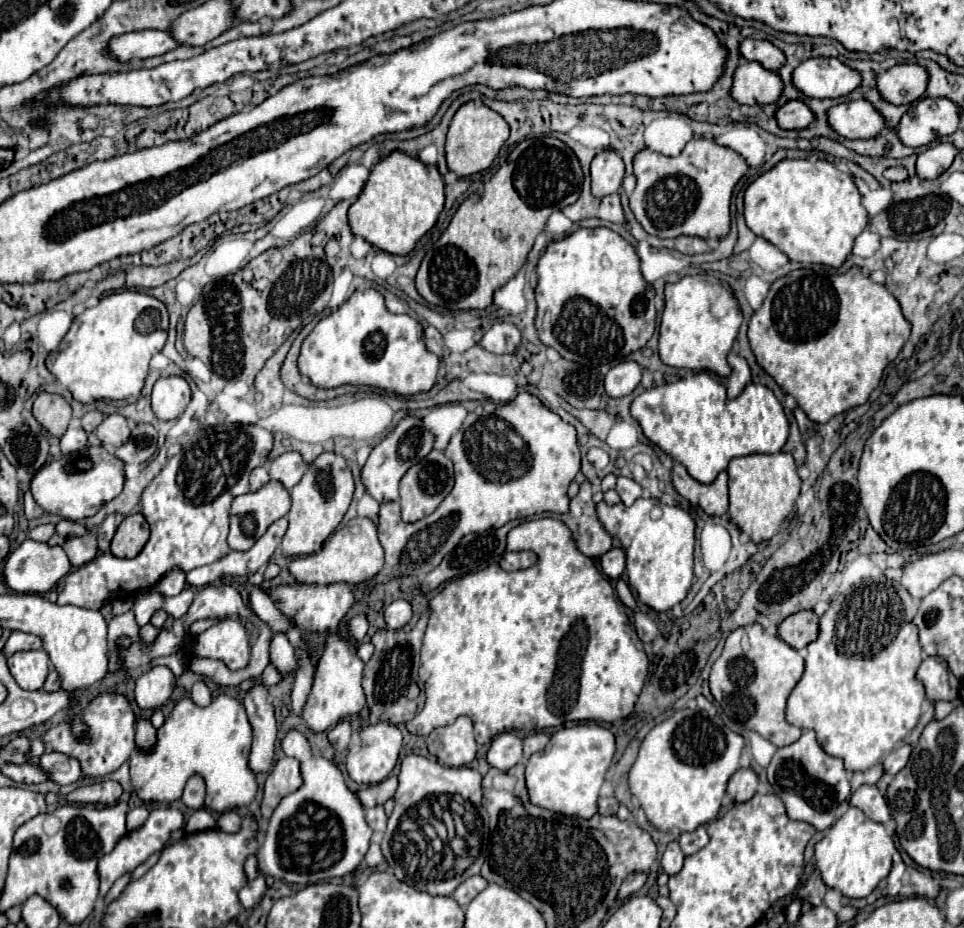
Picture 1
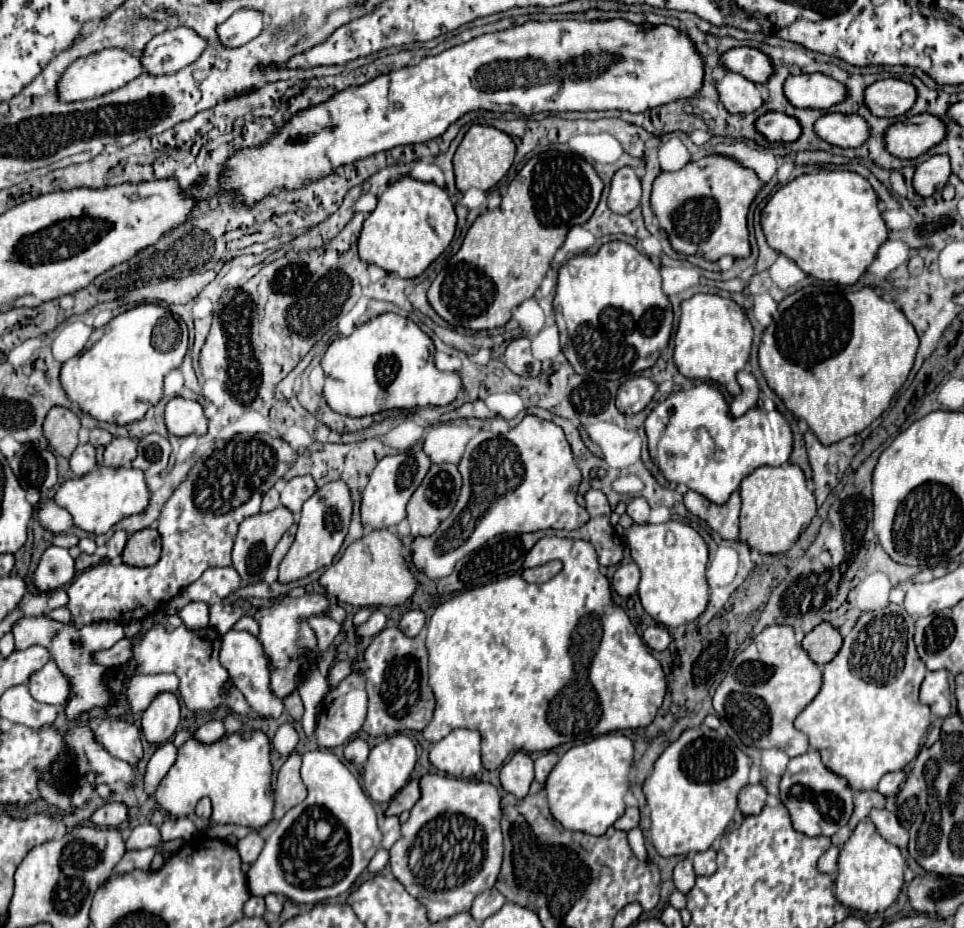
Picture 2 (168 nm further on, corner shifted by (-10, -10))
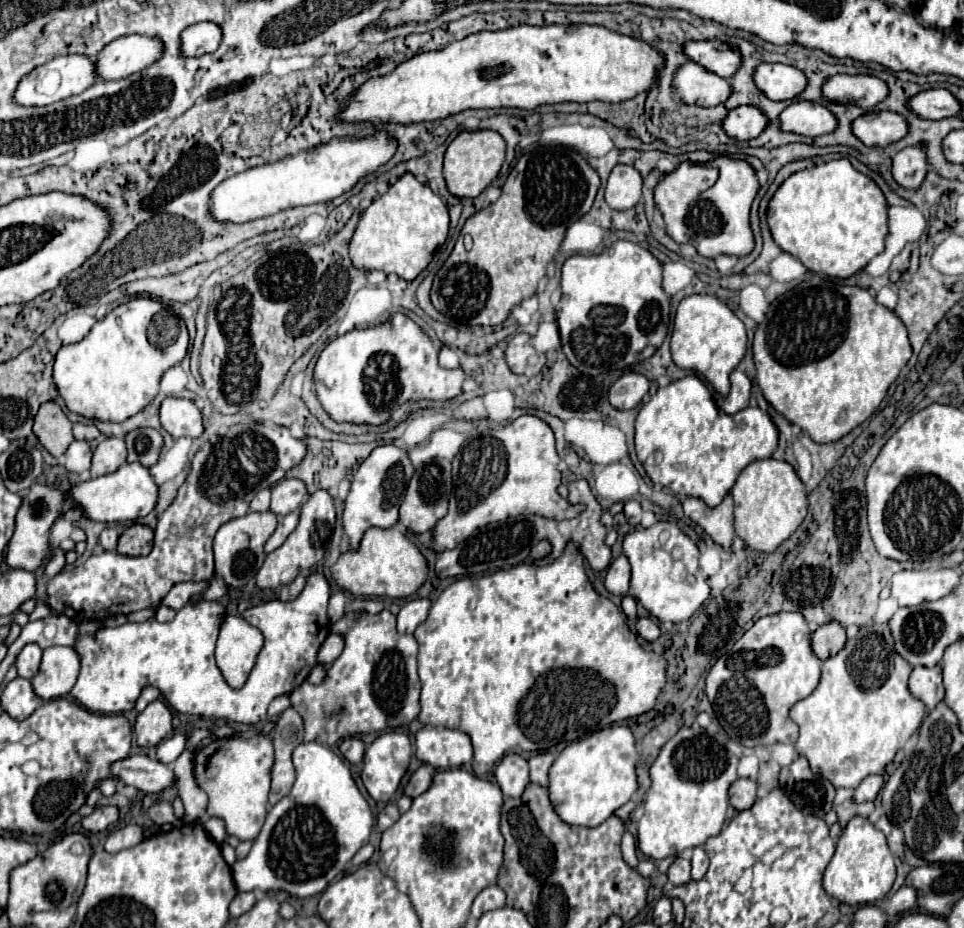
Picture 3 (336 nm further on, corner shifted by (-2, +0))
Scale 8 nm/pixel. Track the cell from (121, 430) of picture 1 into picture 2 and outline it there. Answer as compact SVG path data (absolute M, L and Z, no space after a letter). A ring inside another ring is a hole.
M114 439L106 445L104 451L104 465L106 467L128 467L136 459L136 441L134 439Z

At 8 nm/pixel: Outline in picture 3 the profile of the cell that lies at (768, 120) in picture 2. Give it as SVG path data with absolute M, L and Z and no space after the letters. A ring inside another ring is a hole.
M744 105L730 111L730 117L726 117L726 133L730 137L736 137L738 141L750 141L758 137L768 127L768 117L762 109L754 105Z

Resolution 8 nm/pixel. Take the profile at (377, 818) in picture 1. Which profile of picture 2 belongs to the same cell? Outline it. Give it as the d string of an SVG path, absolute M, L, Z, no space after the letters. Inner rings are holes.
M386 817L384 825L382 825L382 847L390 849L398 839L400 839L400 821L398 817Z

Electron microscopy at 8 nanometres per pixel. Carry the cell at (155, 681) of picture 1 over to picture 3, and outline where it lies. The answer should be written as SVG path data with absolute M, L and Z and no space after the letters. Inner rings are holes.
M152 701L142 713L138 713L134 723L136 741L140 747L154 747L166 739L172 731L172 715L164 701Z

